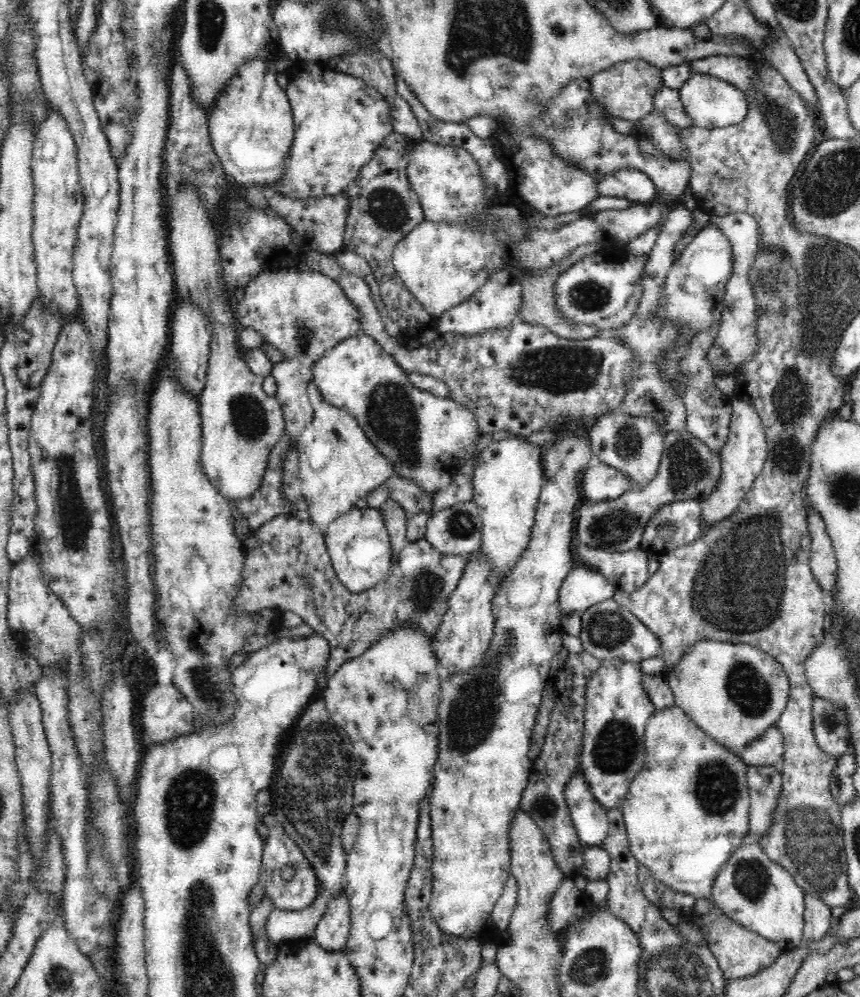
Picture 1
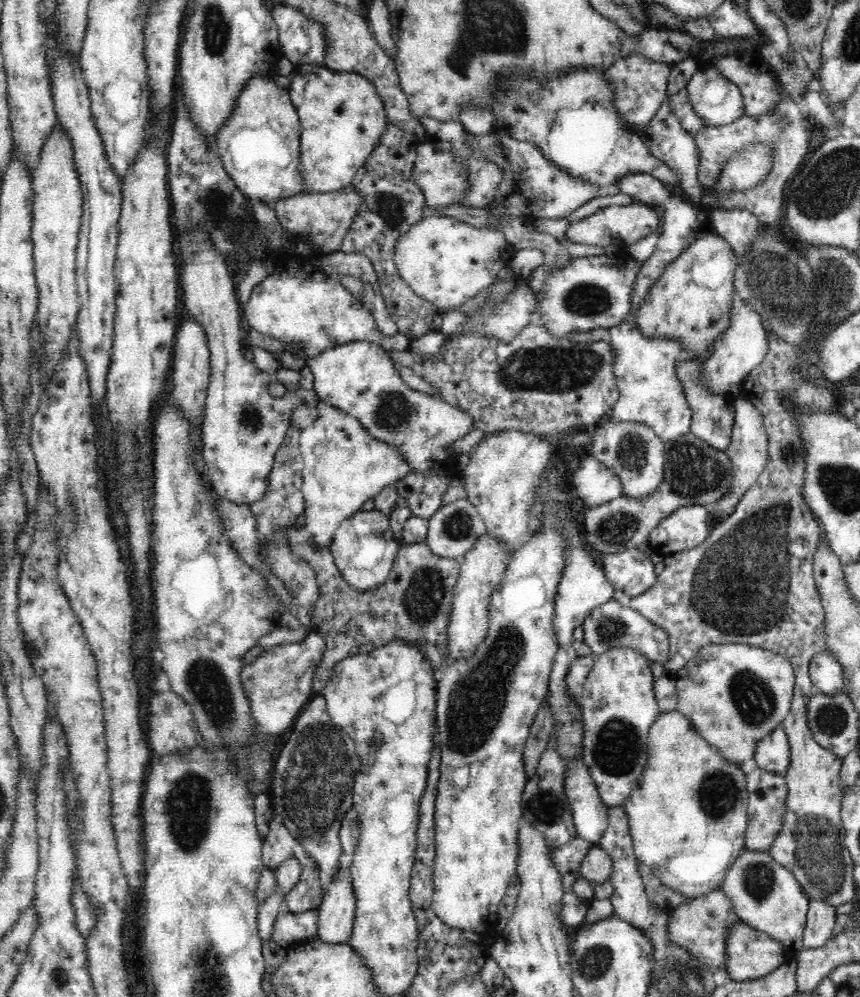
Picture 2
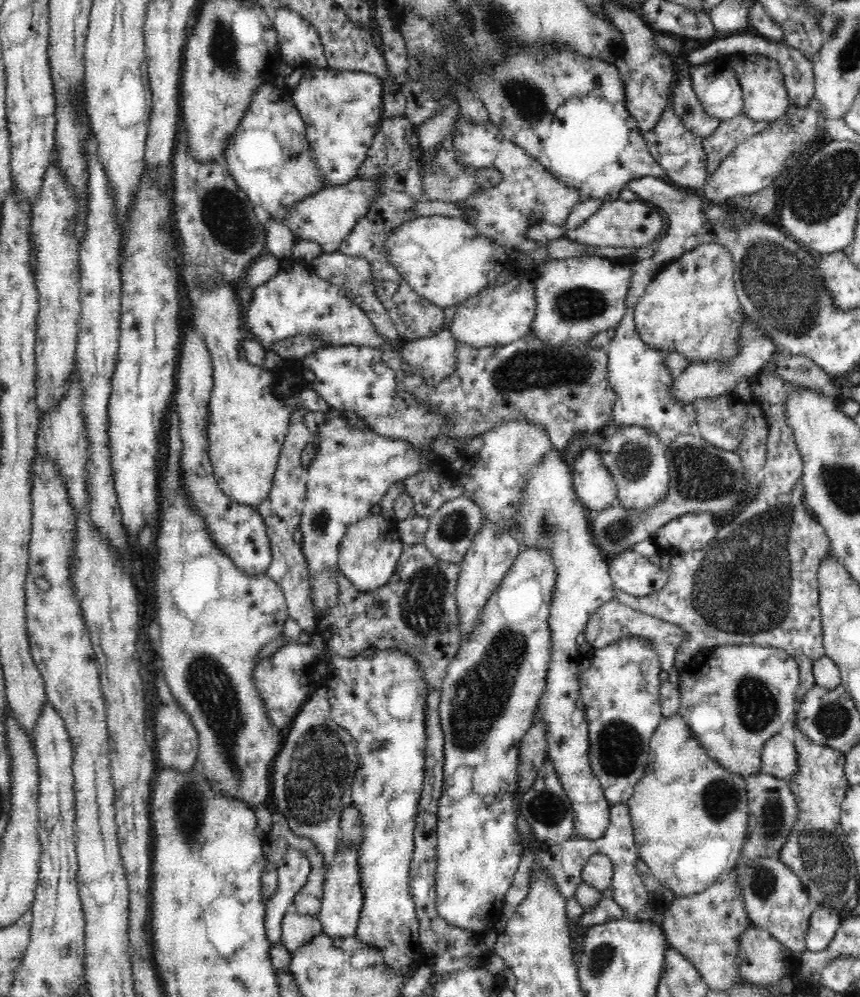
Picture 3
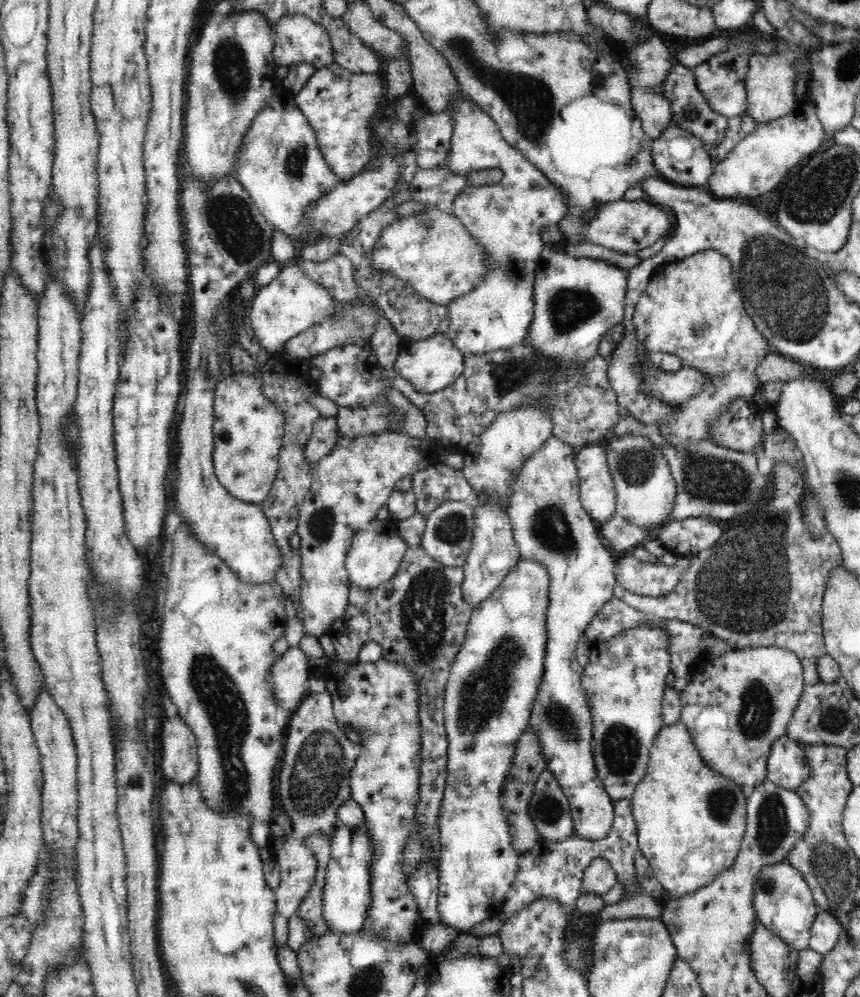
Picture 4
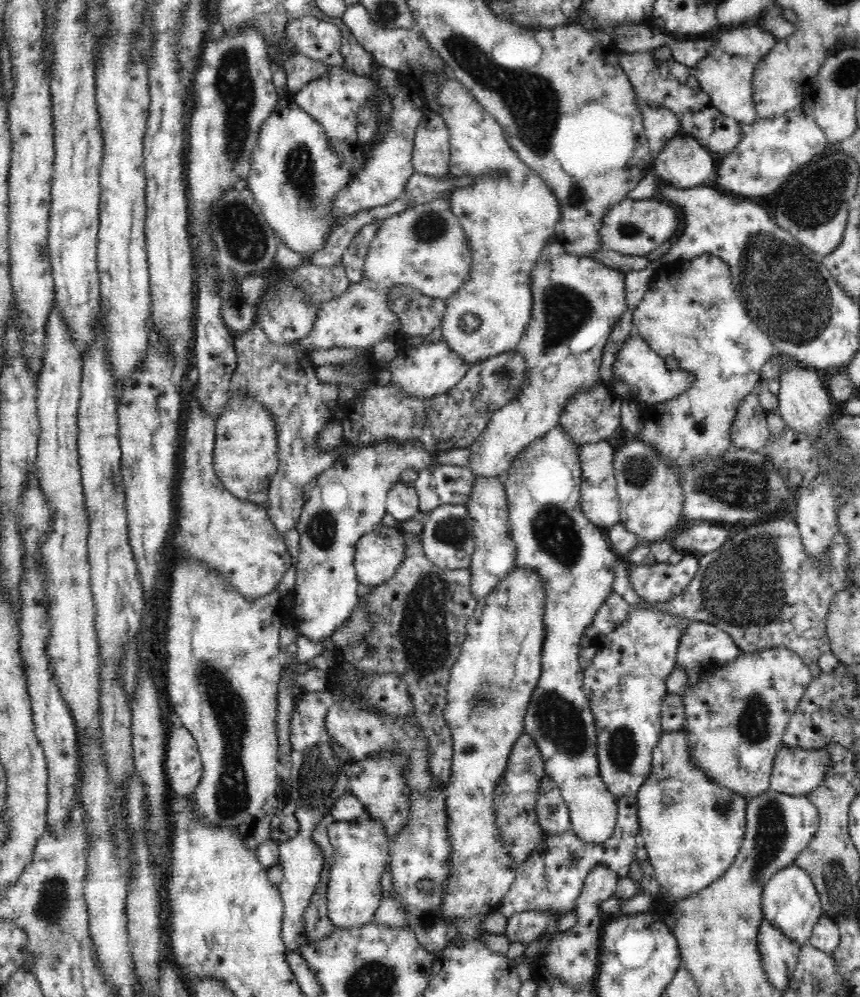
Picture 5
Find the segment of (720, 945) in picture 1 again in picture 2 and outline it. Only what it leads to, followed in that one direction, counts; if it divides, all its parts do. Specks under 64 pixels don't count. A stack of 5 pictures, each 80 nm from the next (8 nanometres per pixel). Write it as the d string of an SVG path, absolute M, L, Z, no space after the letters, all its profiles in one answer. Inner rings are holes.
M738 921L731 926L725 934L726 938L726 973L731 980L746 981L762 978L772 974L778 966L790 962L793 957L792 950L780 945L765 932L750 928L746 923Z

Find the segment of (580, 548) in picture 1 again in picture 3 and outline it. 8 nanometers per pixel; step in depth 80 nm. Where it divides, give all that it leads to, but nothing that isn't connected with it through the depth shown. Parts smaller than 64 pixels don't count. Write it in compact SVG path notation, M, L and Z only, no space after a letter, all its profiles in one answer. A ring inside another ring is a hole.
M632 548L609 556L609 571L616 589L632 596L648 596L658 592L668 580L668 571L660 568L657 561L636 553Z

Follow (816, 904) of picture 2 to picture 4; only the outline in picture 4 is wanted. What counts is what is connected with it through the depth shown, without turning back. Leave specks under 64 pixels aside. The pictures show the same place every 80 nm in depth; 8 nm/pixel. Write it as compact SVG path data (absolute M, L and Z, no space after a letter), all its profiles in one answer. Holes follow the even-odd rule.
M819 910L810 929L809 948L826 955L838 943L841 931L842 925L832 913Z

